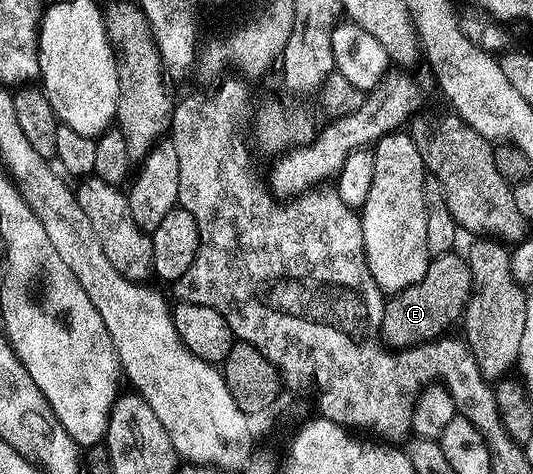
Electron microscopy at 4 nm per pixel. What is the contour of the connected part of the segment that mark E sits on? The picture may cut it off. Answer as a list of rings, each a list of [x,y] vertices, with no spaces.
[[[452,251],[432,258],[425,275],[417,284],[411,284],[386,300],[381,329],[384,342],[390,348],[400,349],[436,340],[448,330],[445,329],[449,325],[447,315],[459,317],[464,314],[473,290],[473,275],[464,256],[457,256]]]

